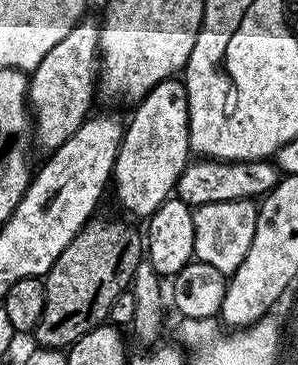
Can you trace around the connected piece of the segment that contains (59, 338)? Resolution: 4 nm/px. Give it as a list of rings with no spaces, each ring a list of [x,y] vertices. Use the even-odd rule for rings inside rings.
[[[94,217],[86,223],[78,235],[59,253],[55,265],[43,277],[45,285],[45,304],[41,320],[33,328],[32,338],[37,338],[36,346],[41,349],[68,349],[87,333],[109,319],[111,305],[124,293],[130,290],[135,269],[143,261],[143,235],[129,223],[121,219],[100,219]]]

